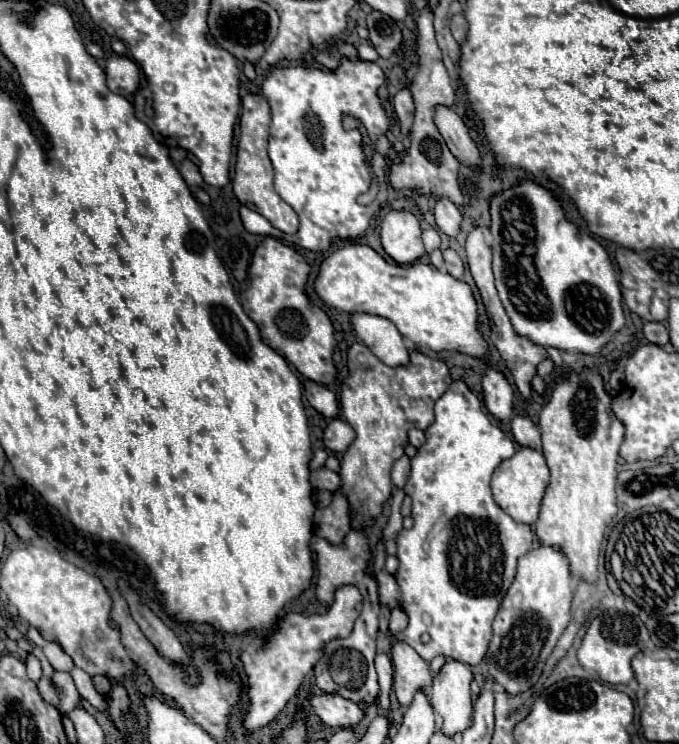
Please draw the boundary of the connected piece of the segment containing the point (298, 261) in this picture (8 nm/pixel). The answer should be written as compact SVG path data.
M267 236L253 252L249 266L249 288L240 293L239 300L271 348L279 350L305 378L331 384L336 379L336 368L331 358L336 349L333 324L305 292L309 274L311 264L297 250Z

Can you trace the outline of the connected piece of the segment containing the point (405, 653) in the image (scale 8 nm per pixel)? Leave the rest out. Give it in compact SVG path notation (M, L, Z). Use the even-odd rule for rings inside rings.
M393 642L391 660L393 688L397 692L397 698L413 698L417 688L423 688L423 684L431 684L429 664L405 642Z

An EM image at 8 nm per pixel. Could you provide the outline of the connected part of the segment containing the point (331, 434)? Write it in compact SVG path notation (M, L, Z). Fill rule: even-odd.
M331 420L329 426L325 428L325 434L323 434L323 444L325 448L329 448L331 452L345 452L347 446L351 444L353 440L353 432L351 432L351 426L345 422L345 420Z

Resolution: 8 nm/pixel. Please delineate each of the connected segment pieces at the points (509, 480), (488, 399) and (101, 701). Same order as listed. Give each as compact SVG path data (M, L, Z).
M521 446L511 458L507 458L499 464L499 468L495 470L493 480L491 480L491 490L493 490L495 502L513 520L533 524L539 516L539 506L541 506L541 498L545 494L547 484L549 484L549 468L547 468L545 456L535 448Z
M495 366L485 368L483 376L483 396L487 410L499 418L501 422L507 422L513 412L513 386L507 380L507 376L497 370Z
M73 668L73 676L75 676L75 686L77 686L79 694L81 694L93 708L97 708L99 712L107 712L107 700L105 700L105 696L101 696L101 694L95 690L95 686L93 686L93 682L91 682L91 676L89 676L87 672L83 672L81 668Z

